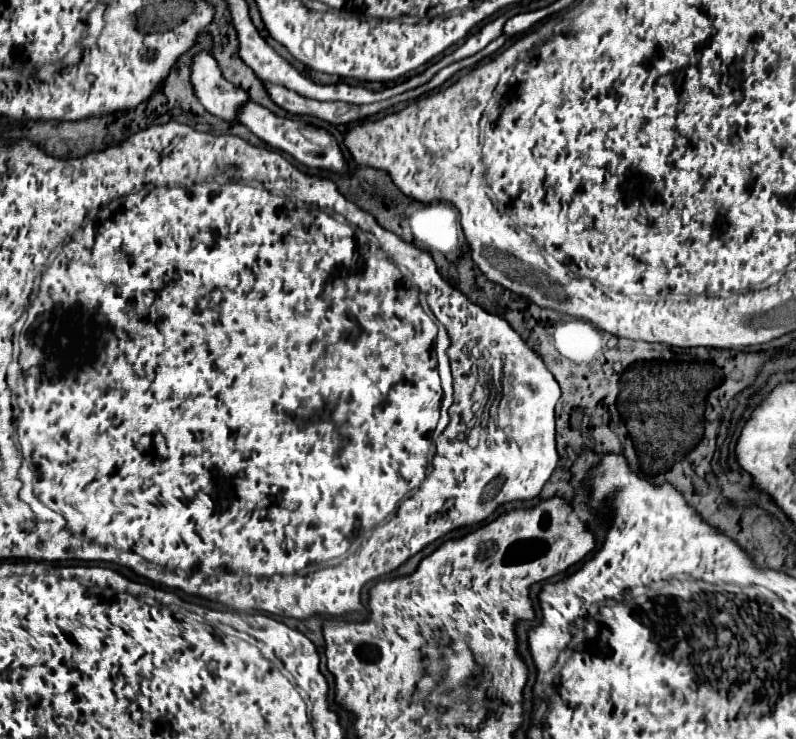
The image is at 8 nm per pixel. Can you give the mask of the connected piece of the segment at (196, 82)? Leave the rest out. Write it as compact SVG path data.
M198 53L192 63L192 85L204 109L224 121L238 121L240 109L248 103L248 93L226 81L210 53Z

